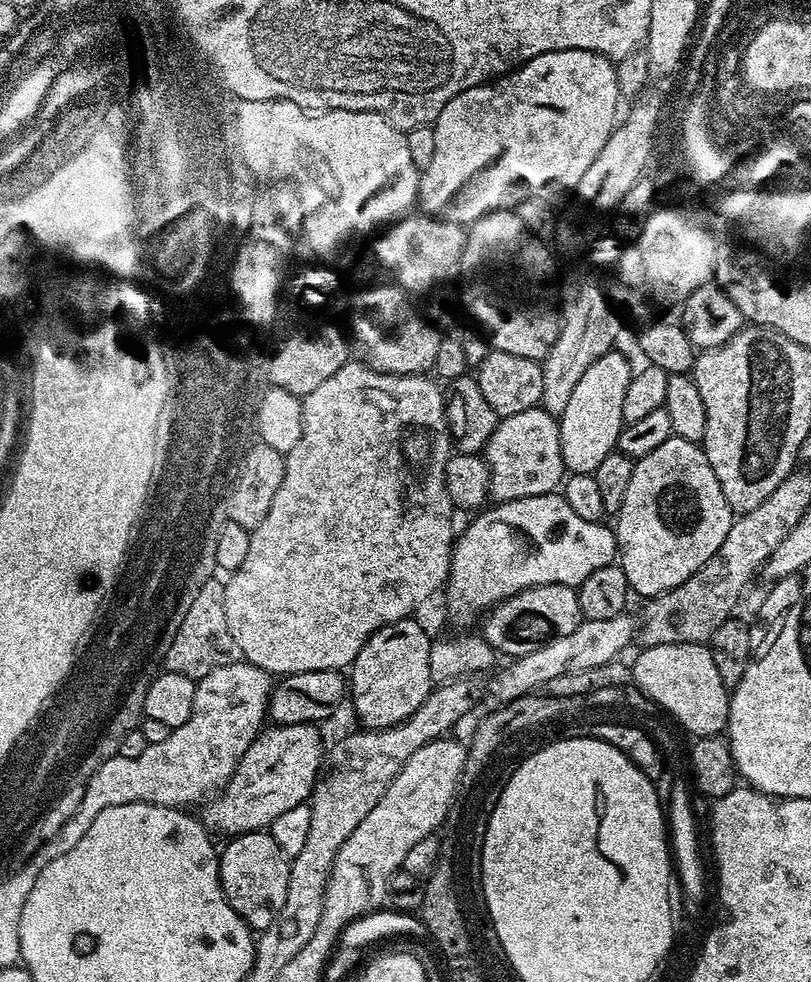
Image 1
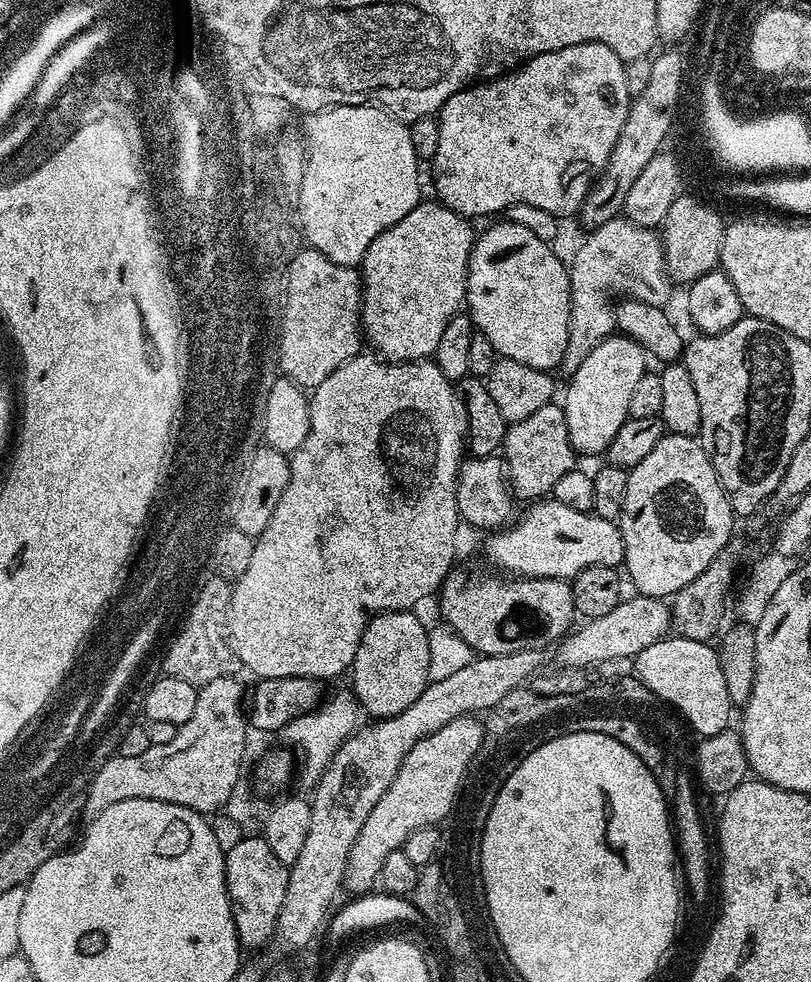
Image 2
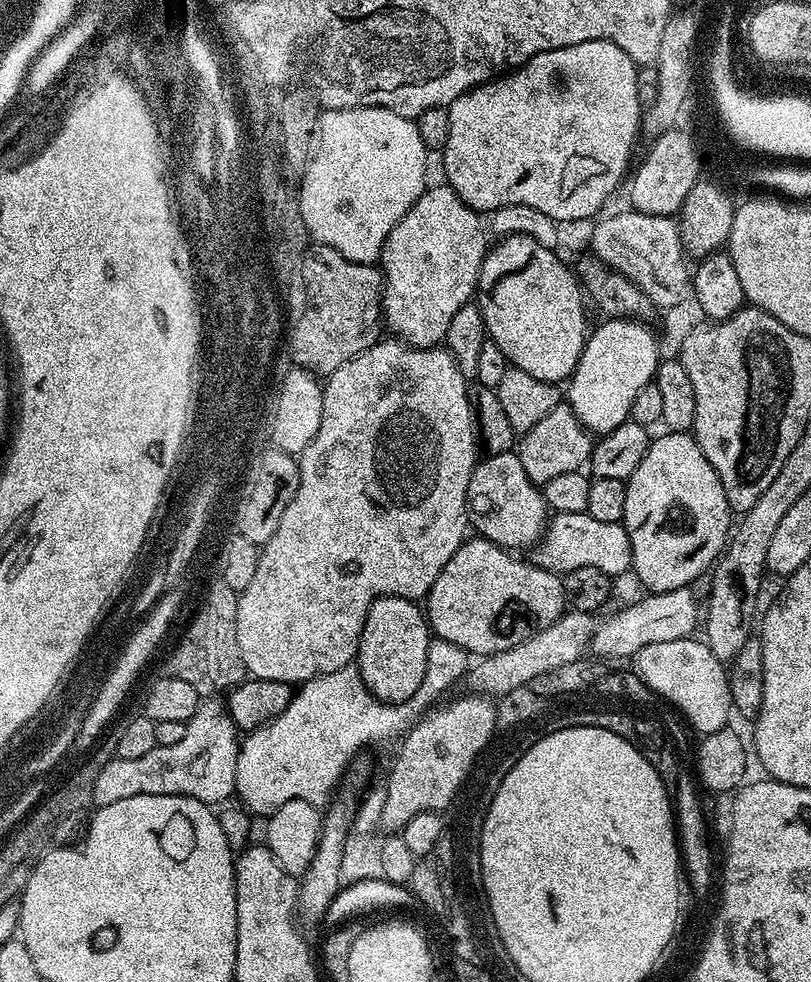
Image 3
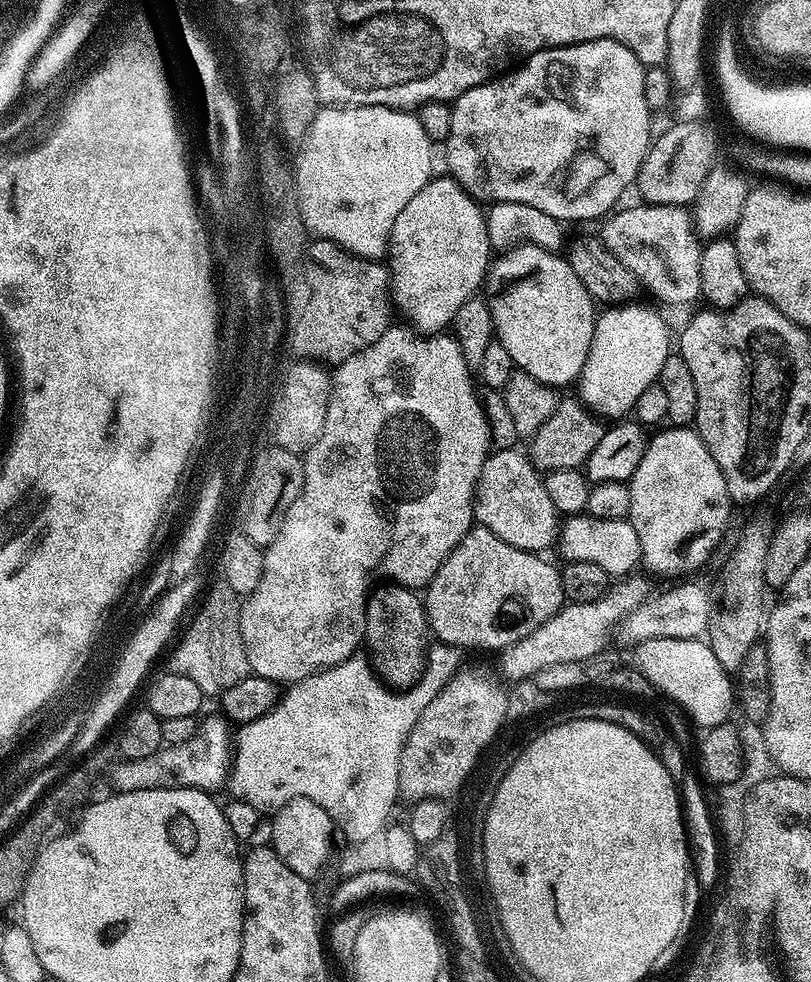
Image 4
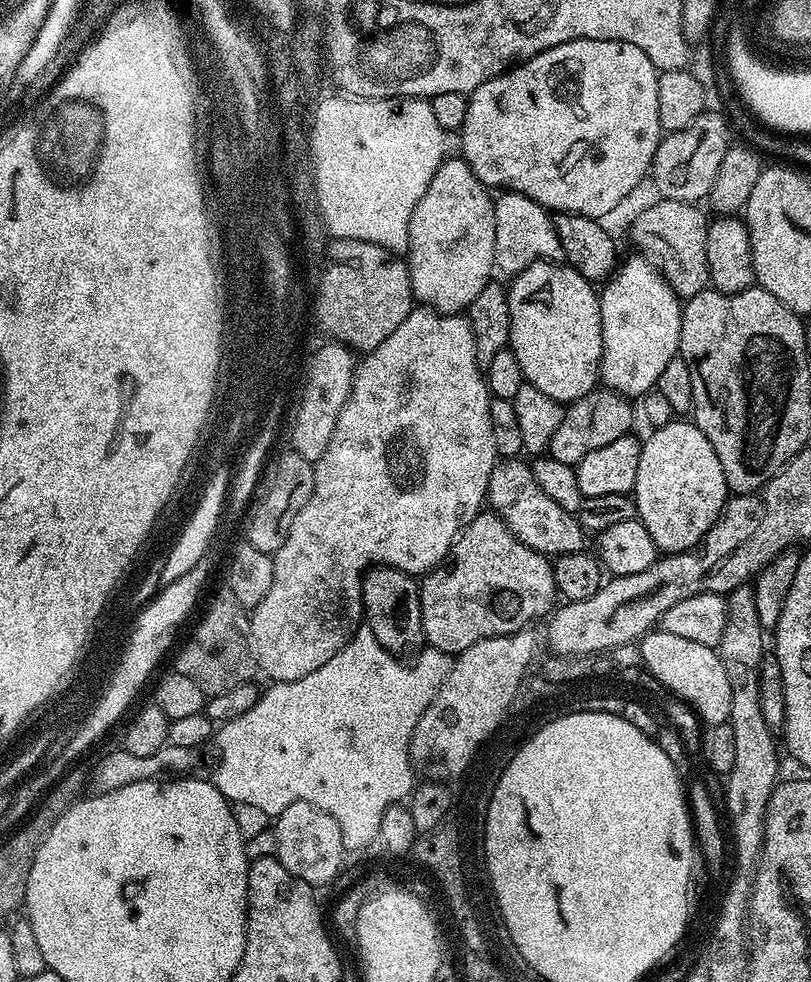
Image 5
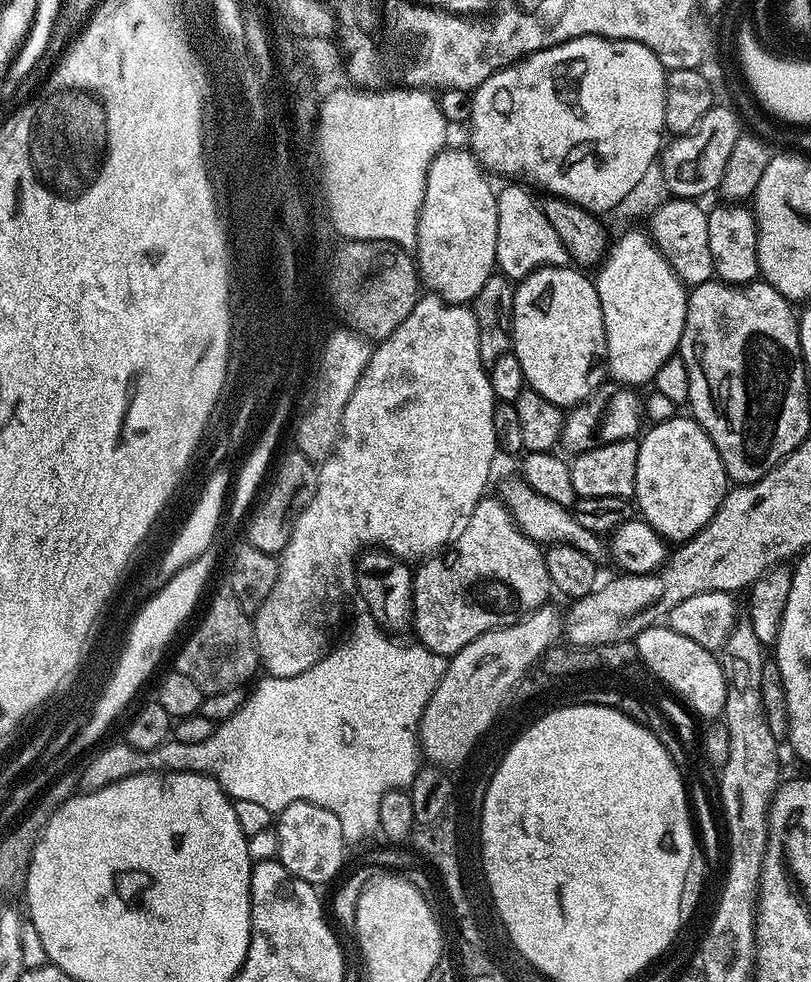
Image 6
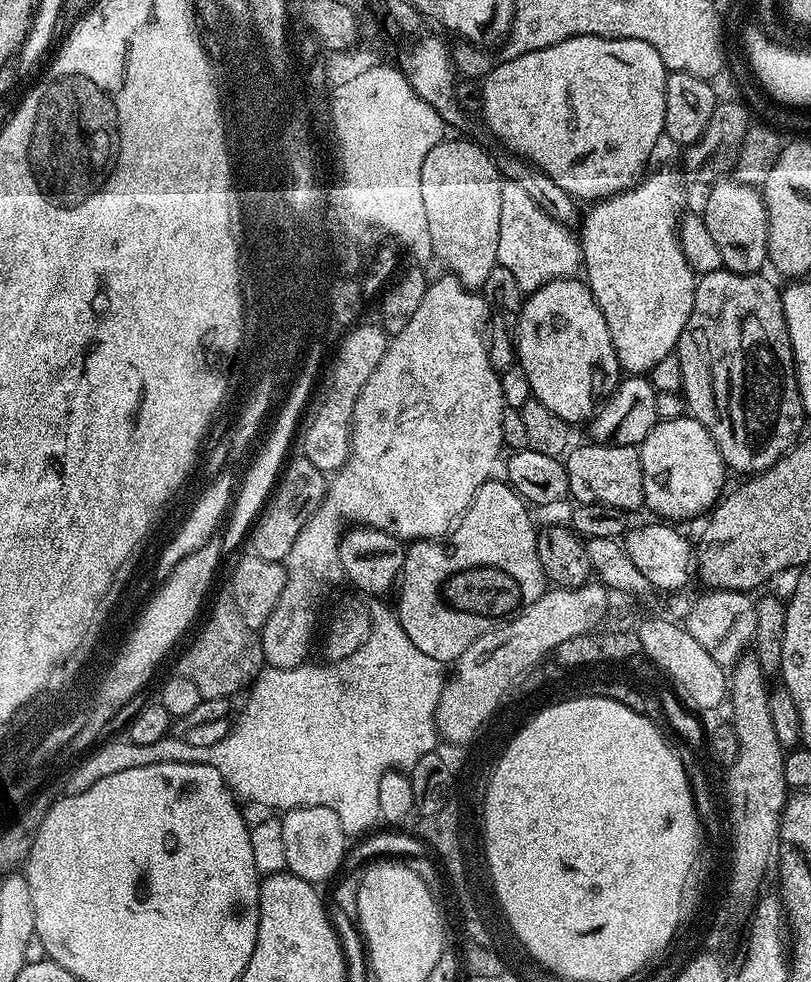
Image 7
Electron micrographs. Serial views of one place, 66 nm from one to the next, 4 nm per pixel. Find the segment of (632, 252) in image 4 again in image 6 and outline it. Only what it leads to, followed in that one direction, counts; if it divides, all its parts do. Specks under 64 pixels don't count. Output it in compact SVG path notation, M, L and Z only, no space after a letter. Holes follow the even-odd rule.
M669 198L651 213L650 235L660 253L670 262L685 286L695 286L713 279L714 254L710 254L708 214L695 199Z

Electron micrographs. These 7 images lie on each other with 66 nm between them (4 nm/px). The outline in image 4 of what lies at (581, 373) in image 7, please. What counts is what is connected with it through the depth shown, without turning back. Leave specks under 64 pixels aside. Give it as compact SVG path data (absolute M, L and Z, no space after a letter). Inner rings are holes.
M524 244L498 260L491 265L486 277L487 291L492 291L488 305L496 326L495 339L506 346L517 369L530 374L538 382L557 390L563 389L563 384L575 385L580 379L580 371L584 369L594 338L598 308L592 296L582 286L565 257L549 252L547 248Z

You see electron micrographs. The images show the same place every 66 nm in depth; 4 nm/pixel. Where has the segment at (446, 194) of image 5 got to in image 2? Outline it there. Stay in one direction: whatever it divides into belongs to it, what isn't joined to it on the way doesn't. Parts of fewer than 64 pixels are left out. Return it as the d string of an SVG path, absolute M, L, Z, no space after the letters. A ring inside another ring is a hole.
M421 202L401 221L378 234L362 263L363 335L389 362L415 362L435 357L446 326L465 307L468 294L468 263L474 231L467 219L444 204Z

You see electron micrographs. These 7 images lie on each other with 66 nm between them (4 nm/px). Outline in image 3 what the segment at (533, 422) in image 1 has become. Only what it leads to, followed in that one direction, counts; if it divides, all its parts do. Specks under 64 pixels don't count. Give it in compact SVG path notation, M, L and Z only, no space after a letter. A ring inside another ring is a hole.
M561 402L554 406L550 414L546 414L546 418L542 418L542 422L538 422L529 432L519 437L518 455L522 470L526 470L526 478L530 478L538 486L543 486L550 482L550 478L581 471L591 461L593 443L593 433L584 427L571 406Z

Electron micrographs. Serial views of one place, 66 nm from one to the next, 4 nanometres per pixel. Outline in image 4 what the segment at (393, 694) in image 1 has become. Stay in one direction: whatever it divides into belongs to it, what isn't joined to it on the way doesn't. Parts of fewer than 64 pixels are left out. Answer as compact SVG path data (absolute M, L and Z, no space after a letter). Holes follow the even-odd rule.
M384 582L373 587L368 594L368 604L364 607L364 644L376 673L393 689L403 690L416 683L424 672L424 662L430 647L428 617L424 614L424 601L413 589L403 588L400 584Z

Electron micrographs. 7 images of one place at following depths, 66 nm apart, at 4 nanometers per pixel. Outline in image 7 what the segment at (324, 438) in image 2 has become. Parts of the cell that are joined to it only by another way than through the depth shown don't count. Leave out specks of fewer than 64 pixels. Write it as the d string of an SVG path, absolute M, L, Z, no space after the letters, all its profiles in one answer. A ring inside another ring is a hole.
M443 275L429 283L418 310L403 327L402 332L389 339L388 349L382 356L382 362L378 362L374 374L370 374L370 382L366 382L366 386L362 386L362 394L358 396L358 402L354 404L354 414L352 415L352 452L348 456L348 461L340 467L340 471L331 477L324 501L306 522L306 526L302 526L302 534L298 534L298 538L294 541L294 550L290 550L286 561L288 573L286 574L286 586L282 590L282 598L278 598L278 606L274 606L270 618L266 618L264 627L259 629L260 645L264 648L264 659L273 668L298 668L309 659L308 651L312 648L312 635L316 632L316 619L320 616L320 607L323 606L324 599L335 590L336 583L345 579L344 568L340 565L340 537L344 535L346 526L377 528L388 532L401 542L438 540L451 533L466 509L472 505L472 500L478 494L481 486L487 480L493 479L495 472L492 471L496 468L496 459L499 458L500 452L502 453L504 448L502 414L506 405L502 398L500 373L494 370L494 366L490 366L488 357L488 341L486 339L486 333L490 328L488 303L485 302L479 291L467 288L455 276Z

